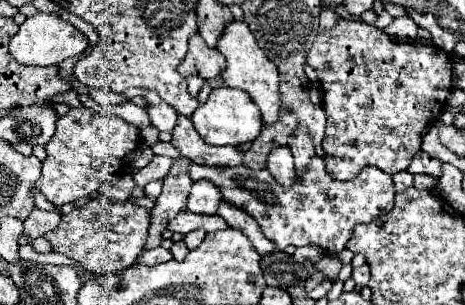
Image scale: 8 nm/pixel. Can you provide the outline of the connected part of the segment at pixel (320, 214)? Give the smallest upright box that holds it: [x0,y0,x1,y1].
[189,155,395,255]

